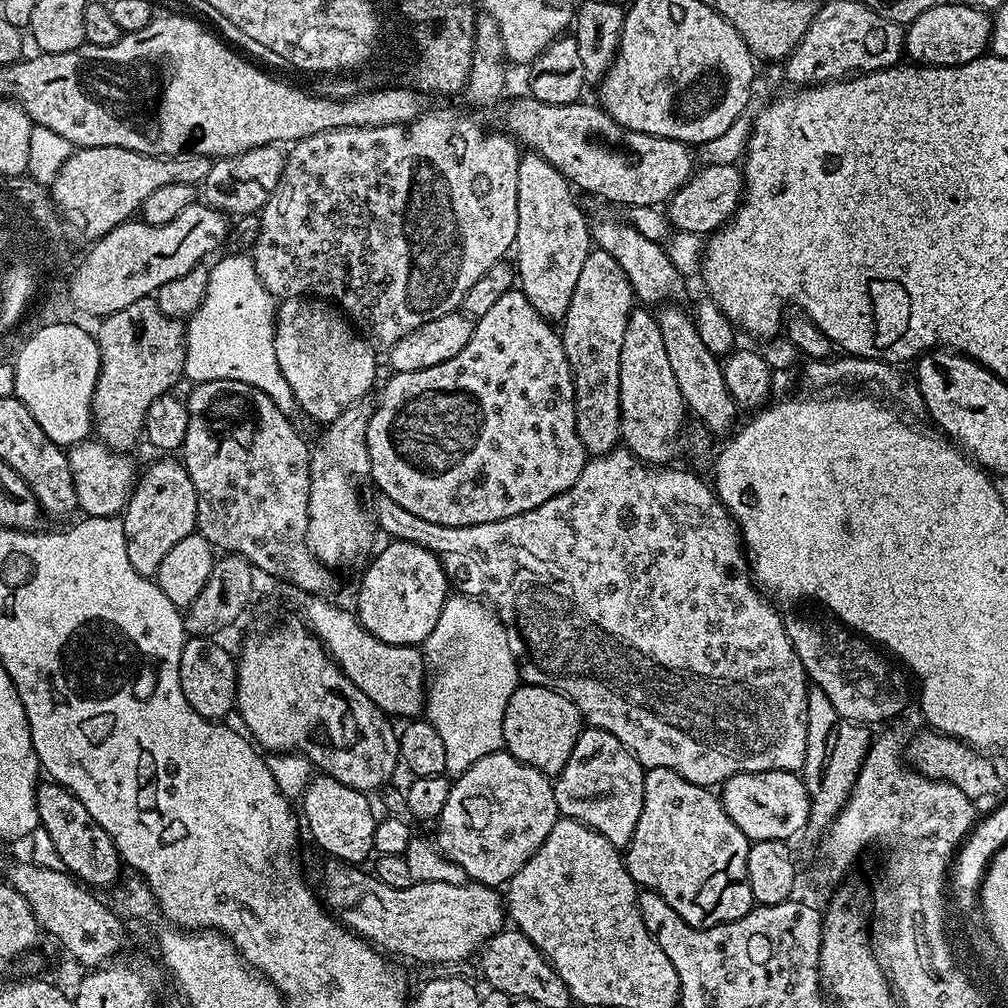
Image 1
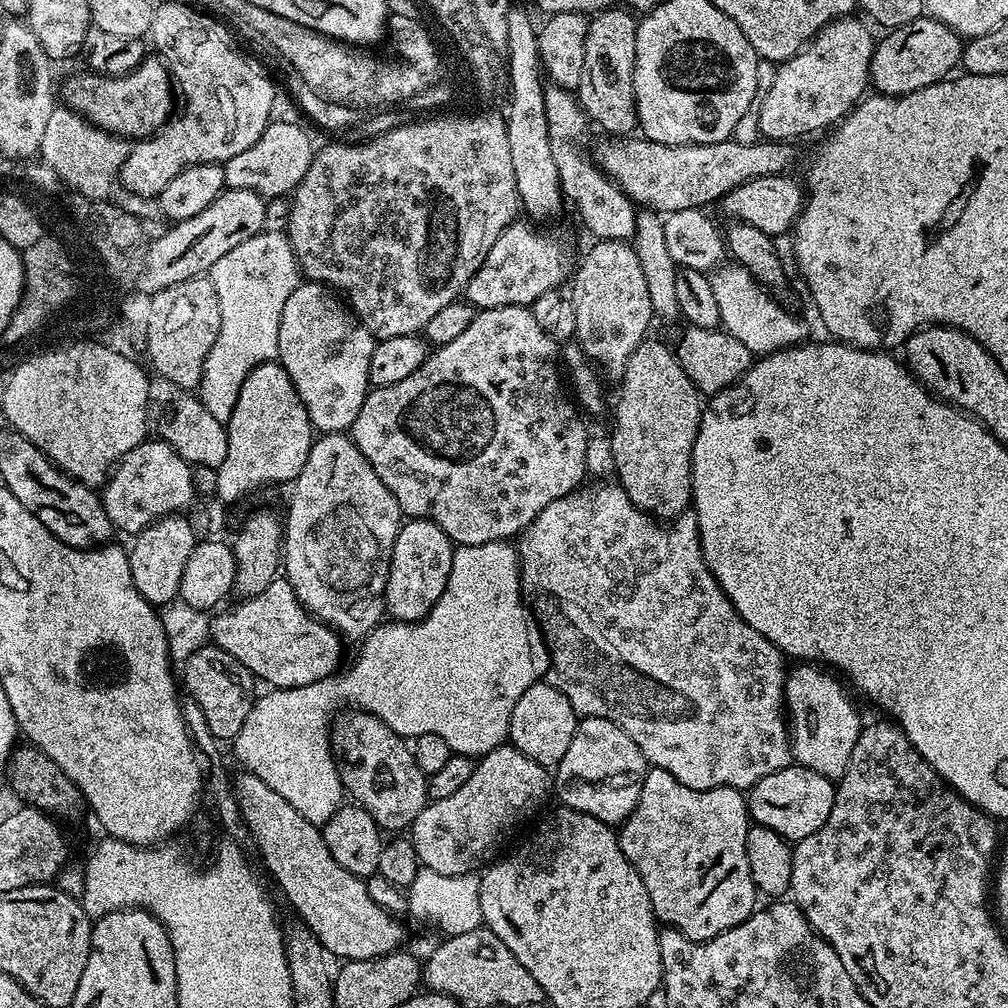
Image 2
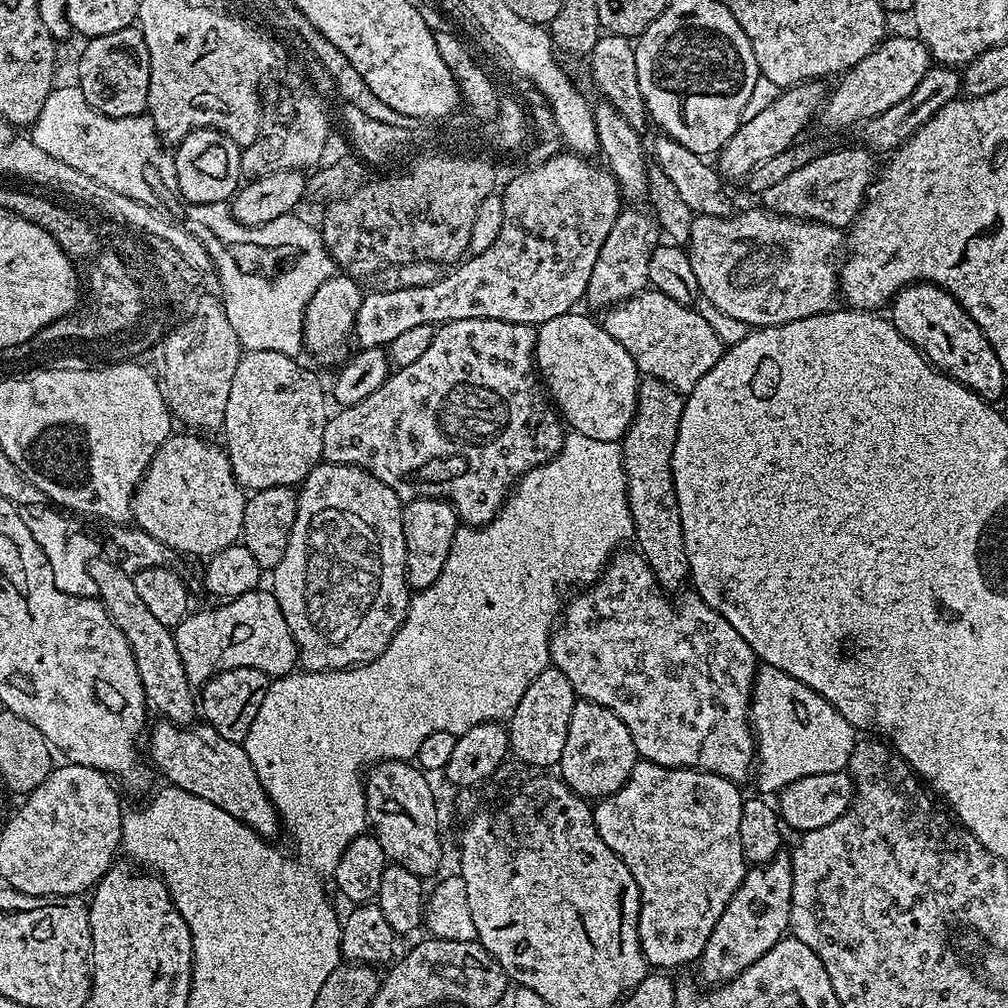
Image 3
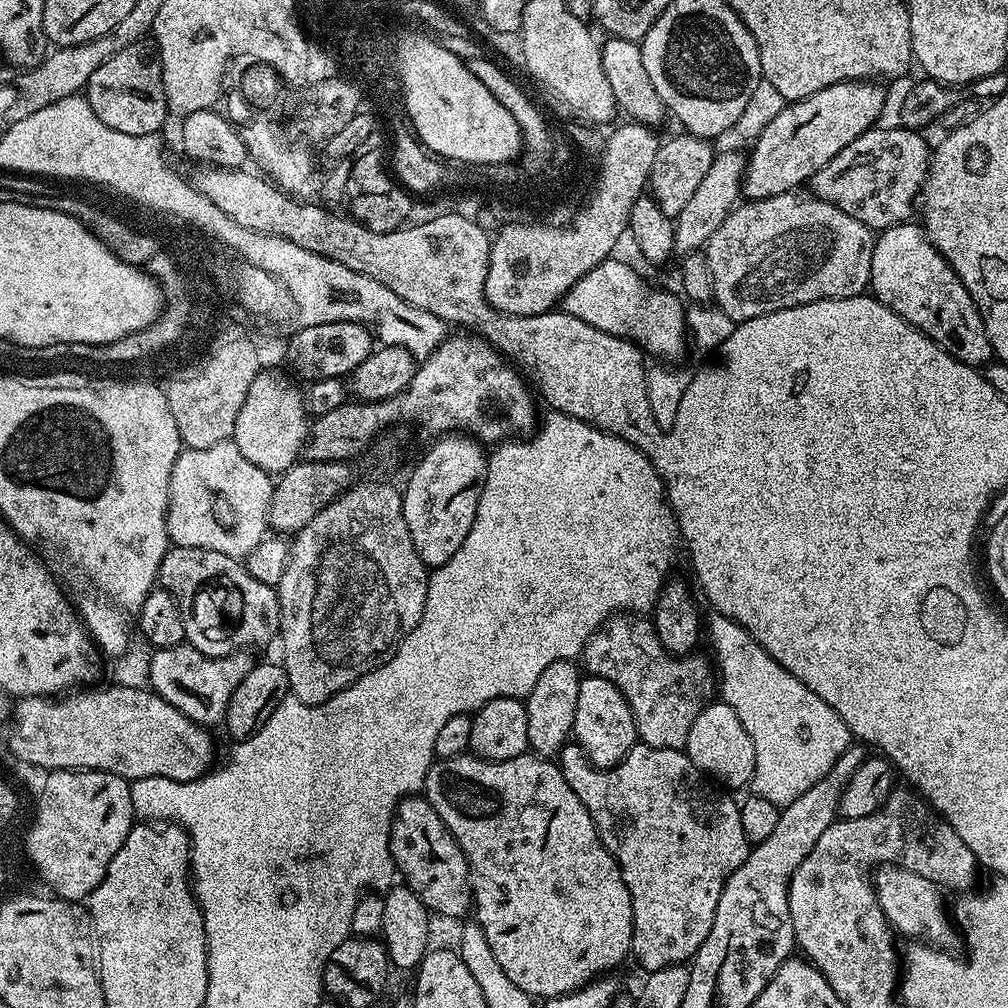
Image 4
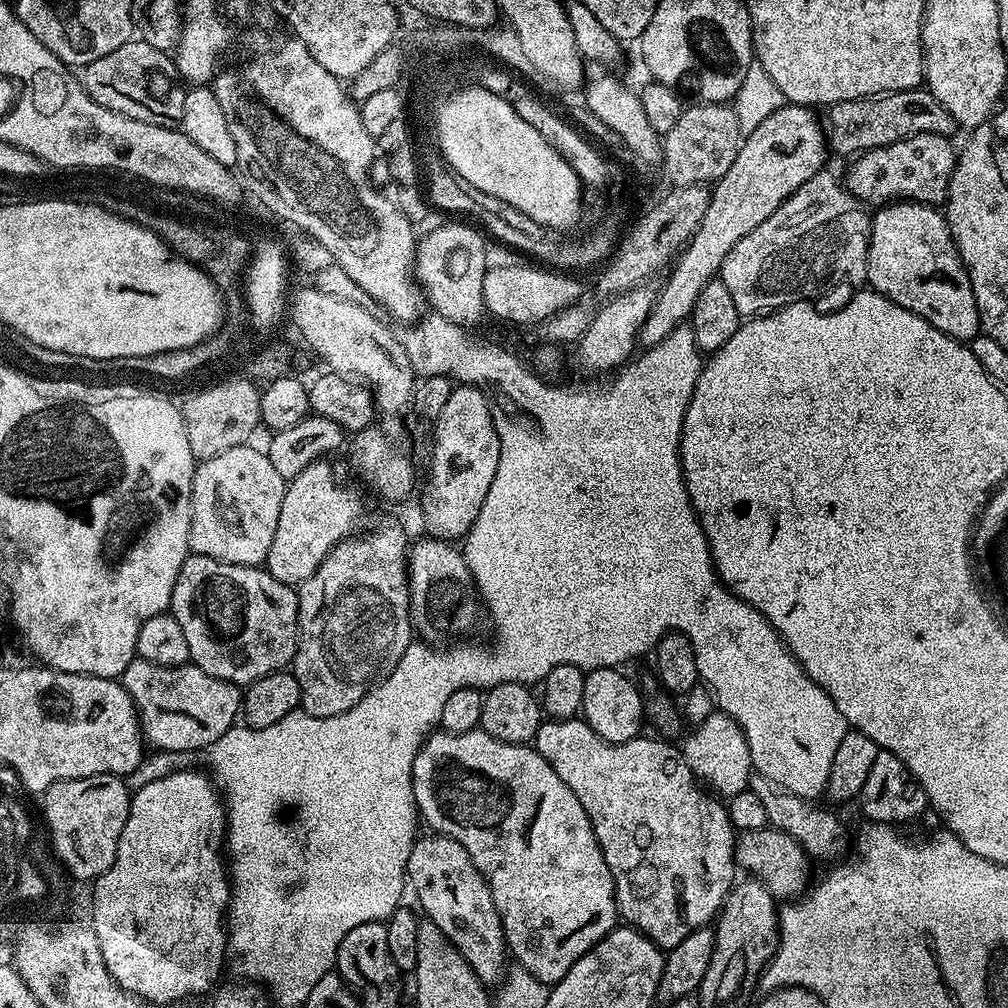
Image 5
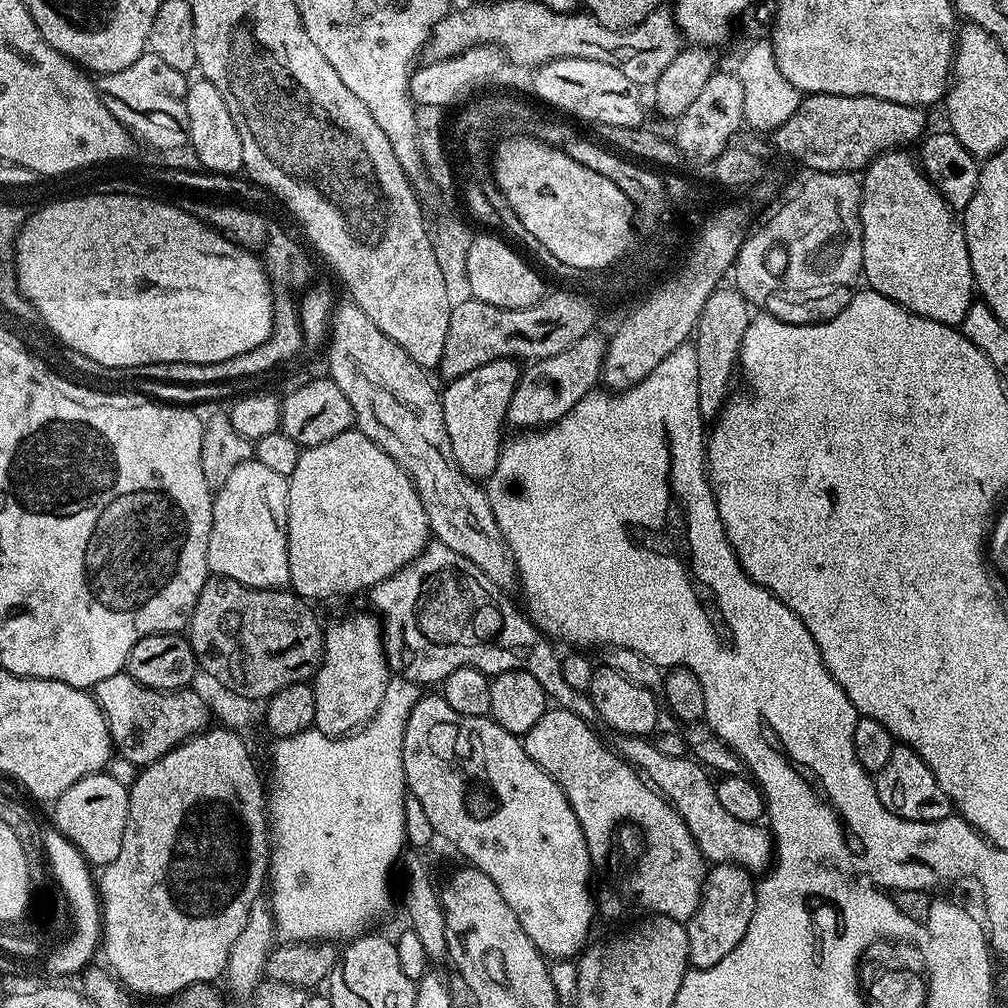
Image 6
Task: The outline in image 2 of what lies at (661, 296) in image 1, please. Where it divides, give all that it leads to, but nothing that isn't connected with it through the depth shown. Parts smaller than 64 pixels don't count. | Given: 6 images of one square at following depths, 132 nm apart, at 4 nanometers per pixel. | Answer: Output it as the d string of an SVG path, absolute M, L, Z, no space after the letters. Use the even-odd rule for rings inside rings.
M545 87L546 123L551 153L558 168L563 195L576 203L576 212L586 231L596 240L631 241L636 234L636 208L633 200L602 171L591 155L584 153L584 135L590 121L580 101L567 88Z

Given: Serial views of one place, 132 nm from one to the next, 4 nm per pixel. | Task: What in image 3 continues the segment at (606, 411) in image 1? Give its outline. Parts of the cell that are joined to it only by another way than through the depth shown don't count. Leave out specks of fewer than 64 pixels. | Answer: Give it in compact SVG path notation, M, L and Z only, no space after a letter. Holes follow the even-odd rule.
M640 206L621 207L618 218L614 218L614 226L610 226L610 234L606 234L606 242L602 242L602 250L598 250L598 262L594 262L594 270L586 286L586 304L607 310L613 304L620 304L637 292L645 291L650 284L650 254L661 236L660 226L651 211L643 212Z

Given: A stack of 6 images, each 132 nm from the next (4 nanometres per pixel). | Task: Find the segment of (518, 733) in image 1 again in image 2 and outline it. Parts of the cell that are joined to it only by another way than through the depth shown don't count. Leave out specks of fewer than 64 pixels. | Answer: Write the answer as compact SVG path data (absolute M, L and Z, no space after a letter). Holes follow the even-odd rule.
M537 682L530 685L522 698L518 698L518 706L514 706L510 714L508 740L522 754L547 770L552 770L562 762L562 758L566 758L566 750L570 750L577 723L578 714L573 710L566 694L562 694L547 682Z

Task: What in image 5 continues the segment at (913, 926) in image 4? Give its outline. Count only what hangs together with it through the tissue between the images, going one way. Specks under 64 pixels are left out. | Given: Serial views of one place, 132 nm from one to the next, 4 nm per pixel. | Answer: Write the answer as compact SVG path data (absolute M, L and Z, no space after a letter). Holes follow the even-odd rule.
M754 772L750 775L748 790L758 795L765 805L765 811L769 825L779 832L790 834L792 840L797 841L809 857L834 858L847 849L851 849L851 837L845 832L845 824L834 814L826 812L822 808L812 808L813 806L804 797L798 796L793 792L778 784L772 778Z

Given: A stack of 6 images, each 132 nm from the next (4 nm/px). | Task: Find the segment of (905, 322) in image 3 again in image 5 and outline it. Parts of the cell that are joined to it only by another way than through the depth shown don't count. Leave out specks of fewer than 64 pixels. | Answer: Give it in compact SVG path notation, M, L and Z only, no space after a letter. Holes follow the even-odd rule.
M893 202L875 209L871 217L872 235L868 237L868 279L871 291L881 292L898 306L926 318L942 334L961 342L971 342L981 335L980 311L970 286L968 270L960 260L956 244L939 207L911 202Z

